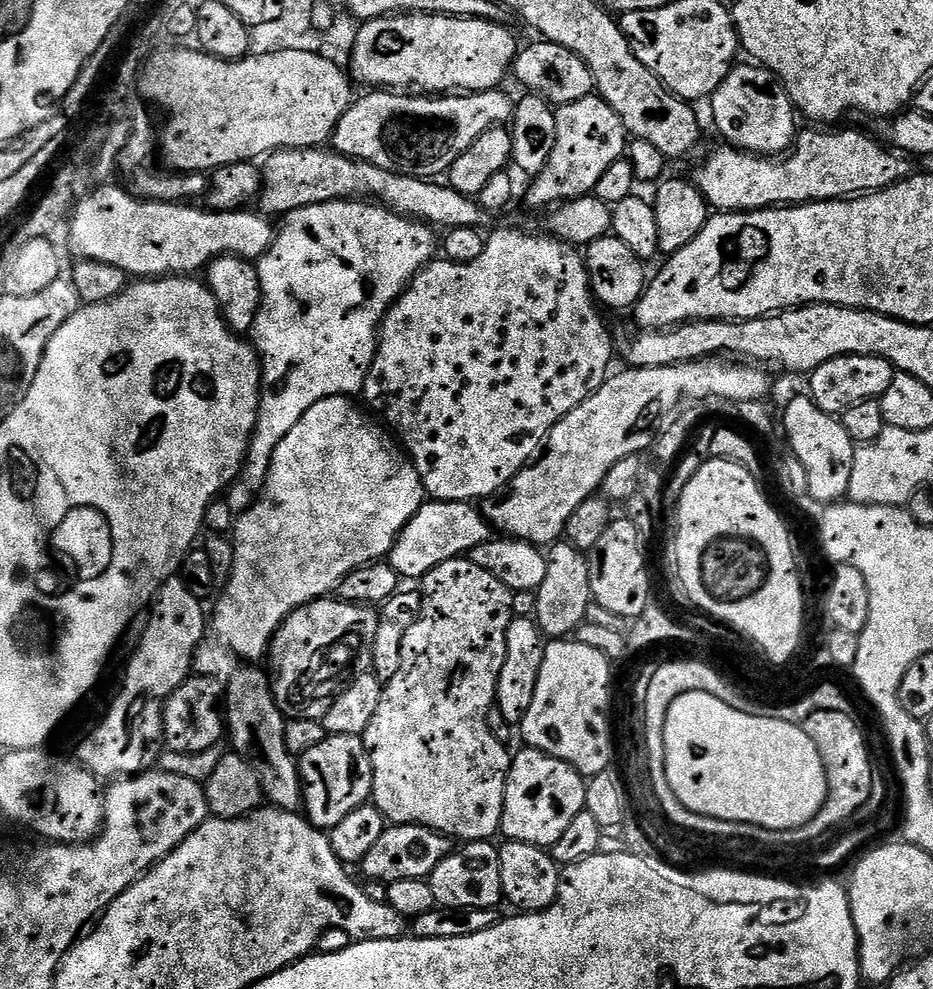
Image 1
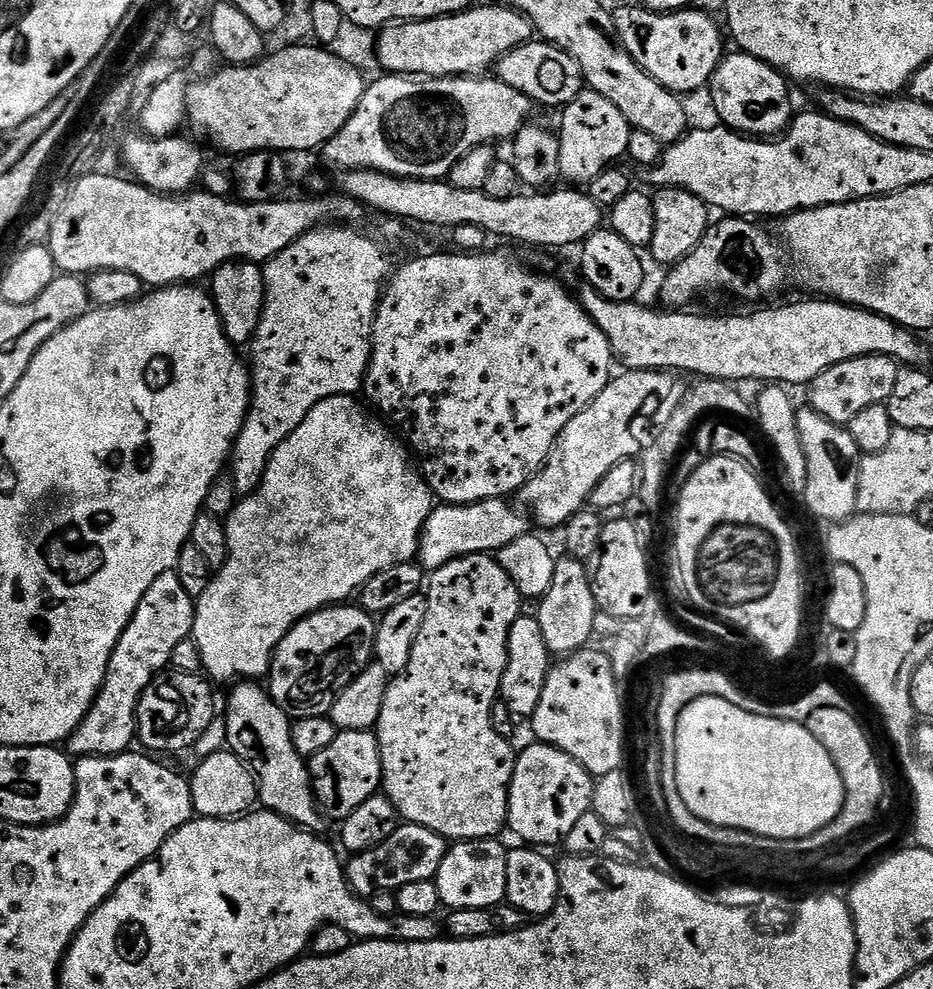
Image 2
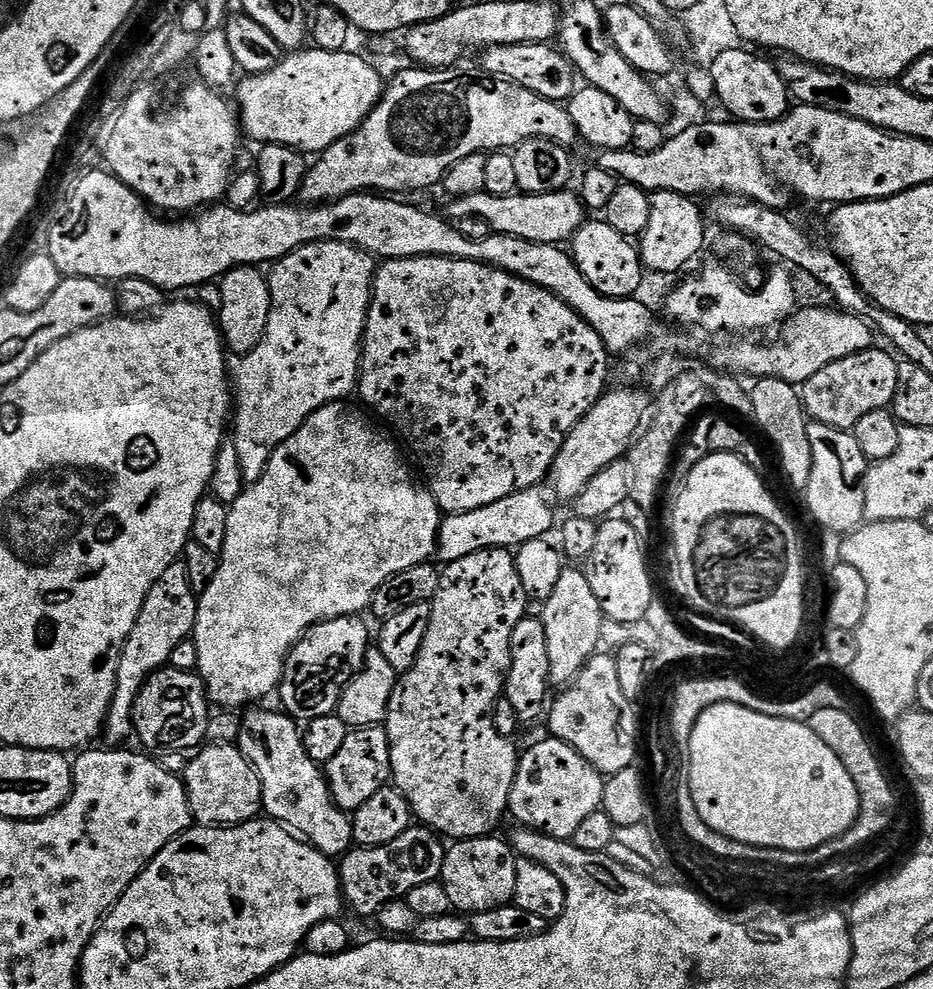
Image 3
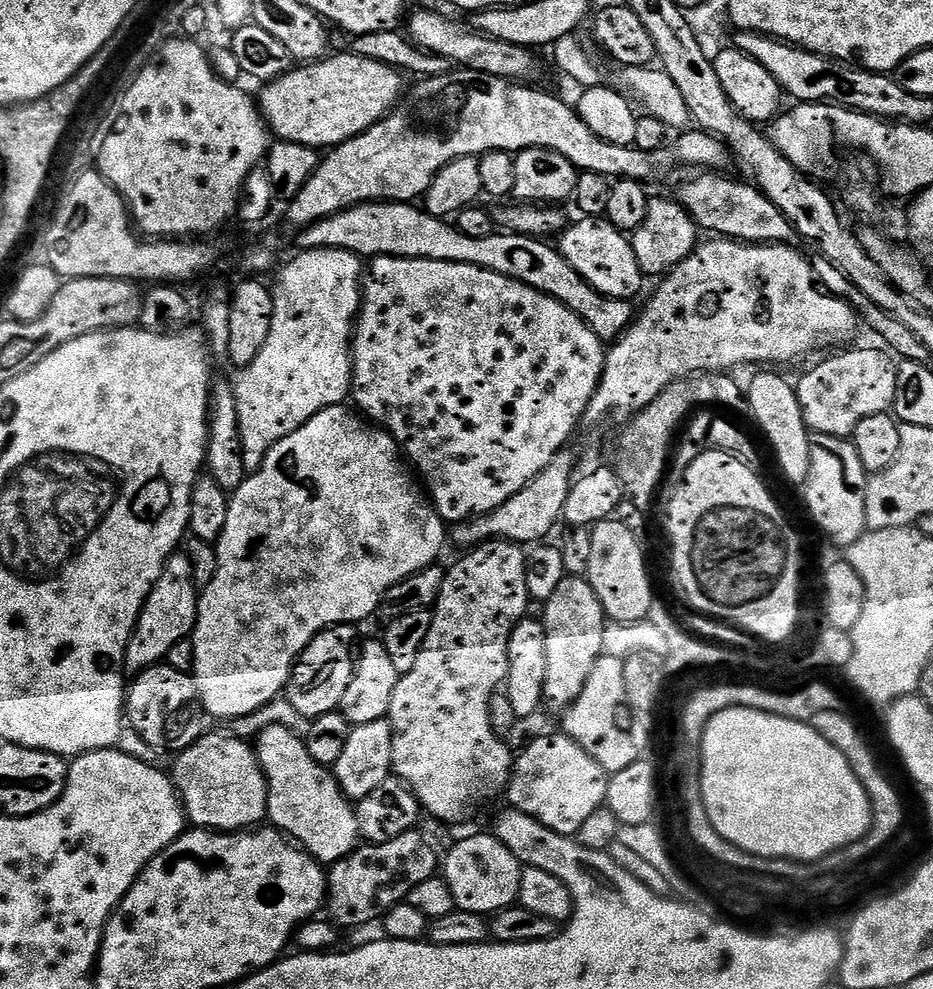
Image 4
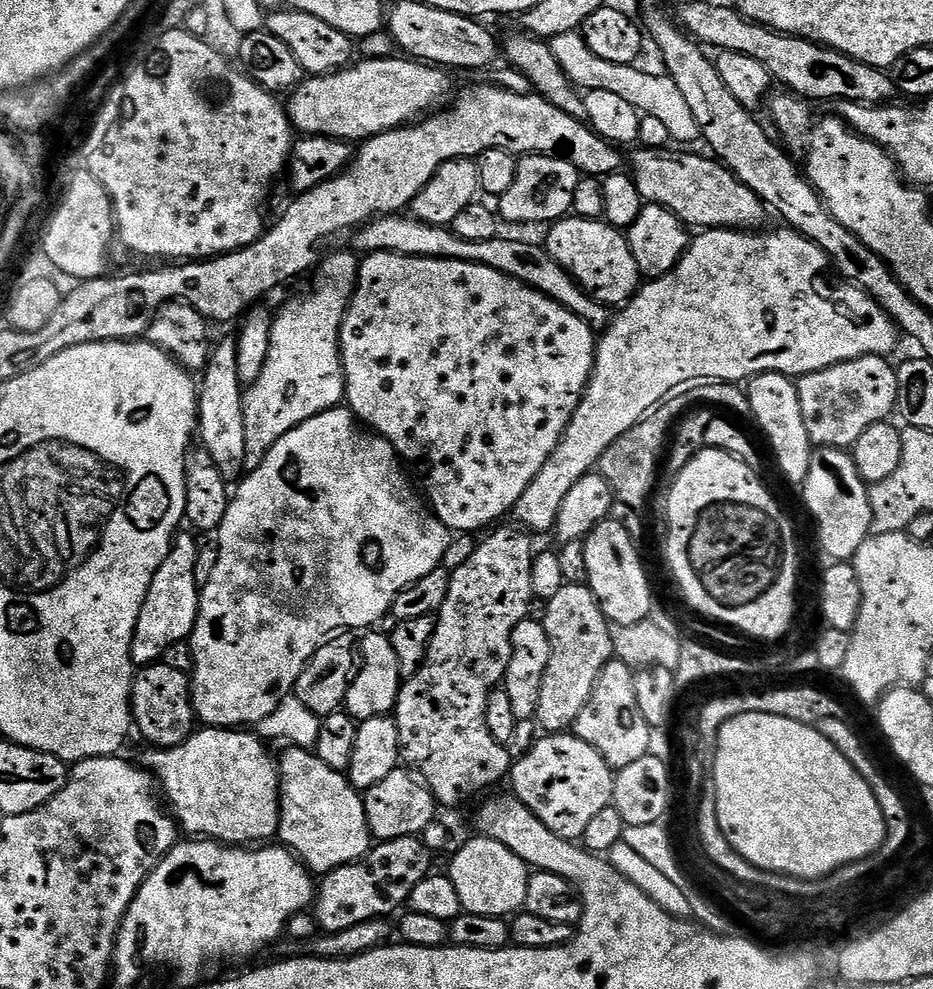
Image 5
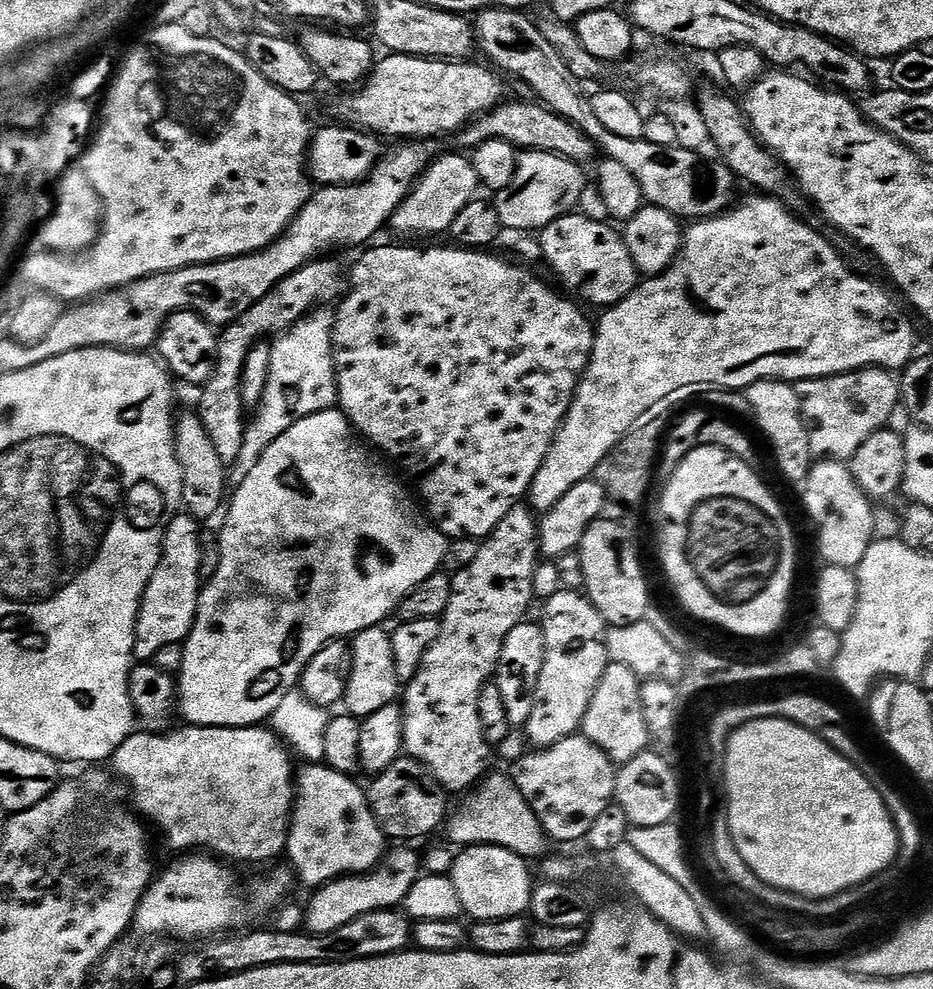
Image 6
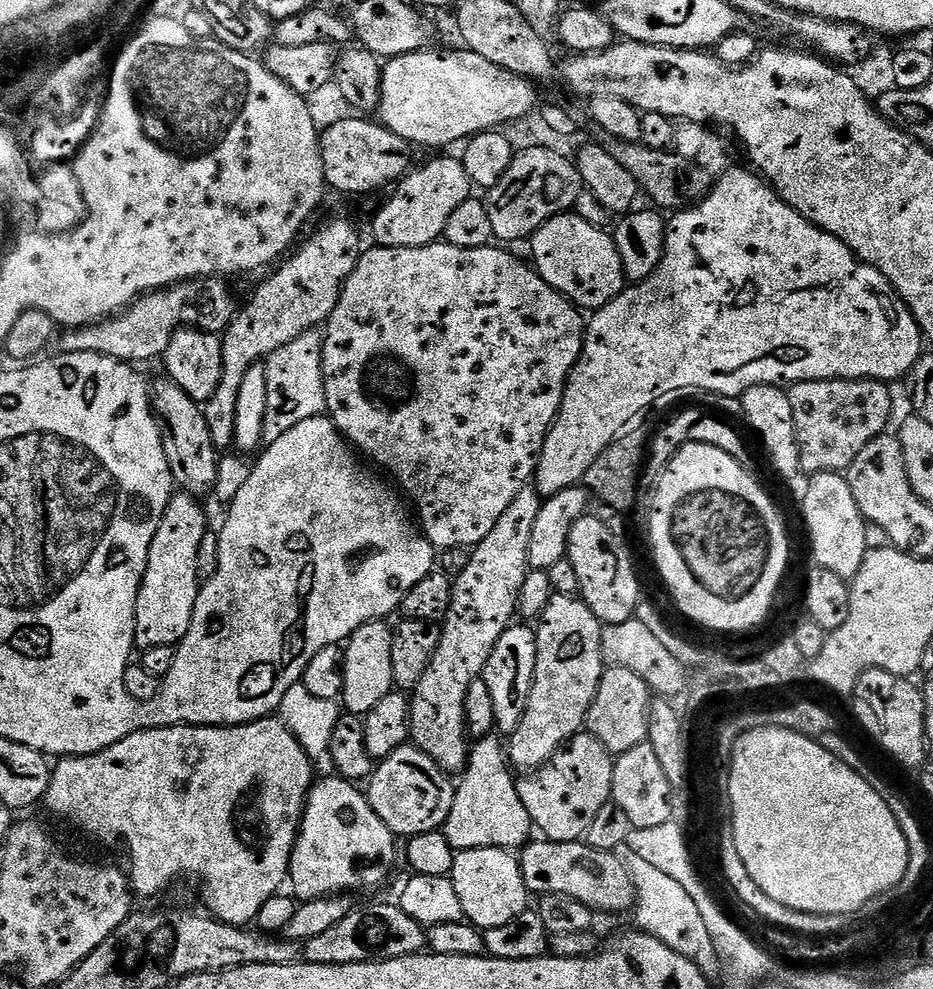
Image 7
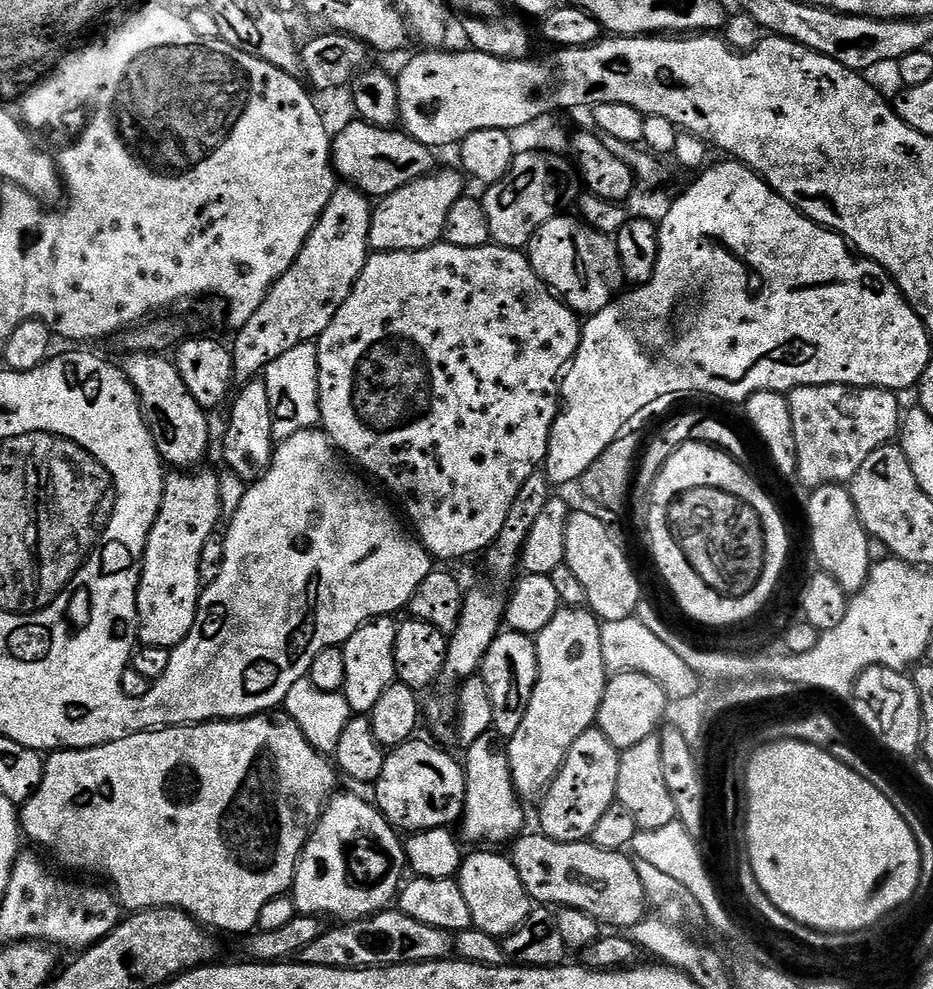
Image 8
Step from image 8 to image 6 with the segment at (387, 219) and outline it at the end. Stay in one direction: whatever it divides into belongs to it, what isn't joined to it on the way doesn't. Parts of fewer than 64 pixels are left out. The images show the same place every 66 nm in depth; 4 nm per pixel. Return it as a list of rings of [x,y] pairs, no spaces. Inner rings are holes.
[[[440,156],[429,163],[423,176],[416,181],[415,188],[407,198],[394,210],[390,228],[404,236],[436,236],[439,232],[447,233],[452,227],[454,218],[472,200],[477,199],[482,185],[474,170],[471,159],[464,156]]]

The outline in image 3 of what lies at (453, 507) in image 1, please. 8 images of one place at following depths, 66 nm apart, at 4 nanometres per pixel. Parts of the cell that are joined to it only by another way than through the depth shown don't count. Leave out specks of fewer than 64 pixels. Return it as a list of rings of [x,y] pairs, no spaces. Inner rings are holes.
[[[540,486],[527,488],[506,498],[498,498],[498,502],[490,506],[478,506],[478,510],[445,515],[440,521],[438,556],[444,559],[445,565],[449,565],[458,558],[466,558],[466,554],[478,554],[478,550],[518,550],[526,542],[545,539],[549,535],[547,532],[551,530],[552,523],[554,528],[557,520],[556,512],[552,509],[553,497],[547,491],[544,493],[542,489]]]

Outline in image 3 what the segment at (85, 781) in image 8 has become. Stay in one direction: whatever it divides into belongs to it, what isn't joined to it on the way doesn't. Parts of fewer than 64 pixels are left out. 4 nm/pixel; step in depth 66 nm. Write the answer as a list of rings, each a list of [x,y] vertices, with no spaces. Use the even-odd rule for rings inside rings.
[[[212,742],[201,747],[182,771],[195,823],[200,826],[231,826],[261,815],[262,786],[252,764],[232,742]]]

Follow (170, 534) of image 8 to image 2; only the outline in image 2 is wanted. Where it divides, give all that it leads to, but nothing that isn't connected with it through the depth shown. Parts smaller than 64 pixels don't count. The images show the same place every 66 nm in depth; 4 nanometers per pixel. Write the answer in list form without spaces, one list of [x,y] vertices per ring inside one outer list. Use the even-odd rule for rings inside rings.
[[[176,571],[162,574],[154,586],[150,586],[148,595],[142,598],[134,618],[126,626],[124,636],[118,642],[116,655],[108,664],[108,679],[100,687],[98,699],[92,703],[92,711],[78,730],[69,736],[66,748],[73,757],[84,756],[119,756],[121,752],[131,749],[134,744],[134,717],[140,705],[140,693],[148,689],[148,685],[156,679],[158,670],[164,670],[172,663],[172,652],[178,647],[178,642],[189,639],[190,629],[196,624],[196,604],[193,597],[186,594]]]

